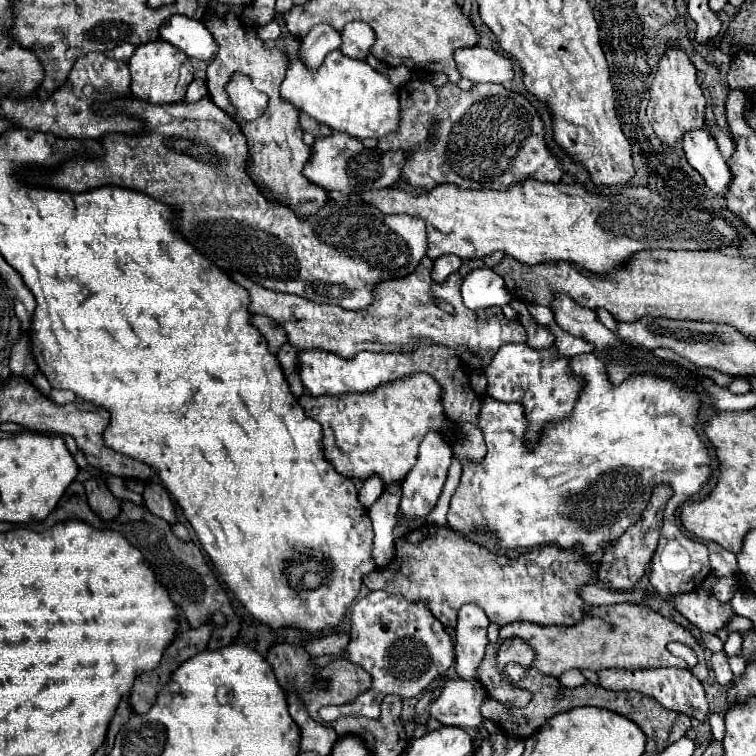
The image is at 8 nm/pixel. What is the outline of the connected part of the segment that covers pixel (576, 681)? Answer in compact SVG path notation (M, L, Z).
M572 669L572 671L566 671L566 673L560 677L560 683L562 683L564 687L578 687L578 685L584 685L584 683L586 683L586 677L584 677L580 671Z

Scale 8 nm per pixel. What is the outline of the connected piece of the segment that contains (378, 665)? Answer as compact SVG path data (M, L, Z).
M372 591L352 607L350 645L346 649L346 659L372 675L372 687L346 705L322 707L318 715L324 721L334 721L344 715L378 717L382 697L416 697L424 693L436 677L450 669L454 657L452 639L444 631L444 625L430 613L426 601L406 601L402 595Z

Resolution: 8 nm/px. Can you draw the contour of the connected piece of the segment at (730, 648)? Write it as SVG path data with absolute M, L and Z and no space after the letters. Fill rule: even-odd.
M730 633L728 639L724 641L724 653L728 657L734 657L734 655L740 655L740 649L742 649L742 635L740 633Z

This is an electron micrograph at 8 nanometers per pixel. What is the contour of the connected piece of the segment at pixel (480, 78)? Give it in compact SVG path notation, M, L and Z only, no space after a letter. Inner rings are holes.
M482 45L456 49L454 61L460 75L472 83L510 83L514 77L510 59Z

